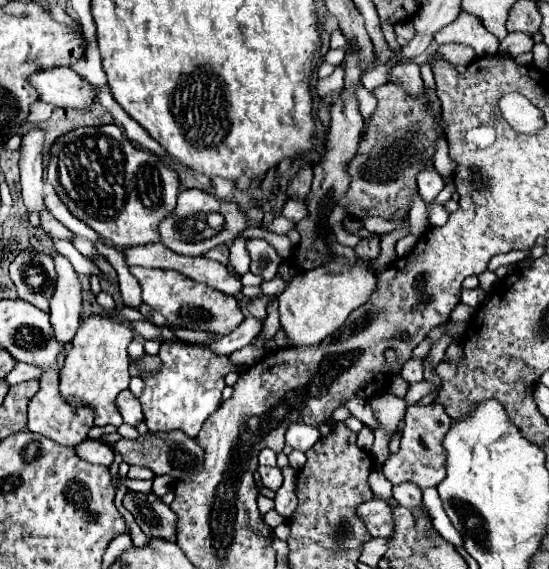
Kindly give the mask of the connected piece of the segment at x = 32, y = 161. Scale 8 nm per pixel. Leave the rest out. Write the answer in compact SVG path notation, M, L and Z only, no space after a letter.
M30 130L22 136L22 156L20 156L20 174L22 174L22 198L28 212L42 214L44 210L44 166L42 166L42 146L44 132Z

